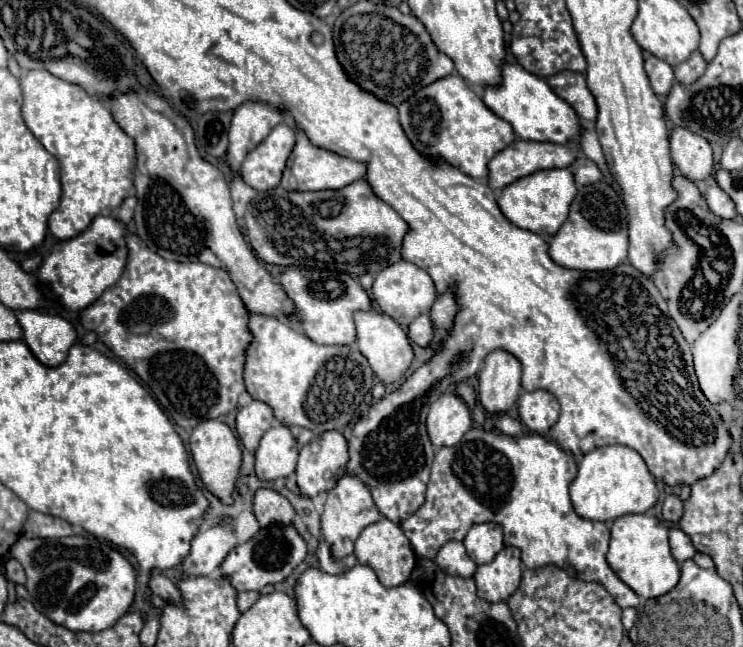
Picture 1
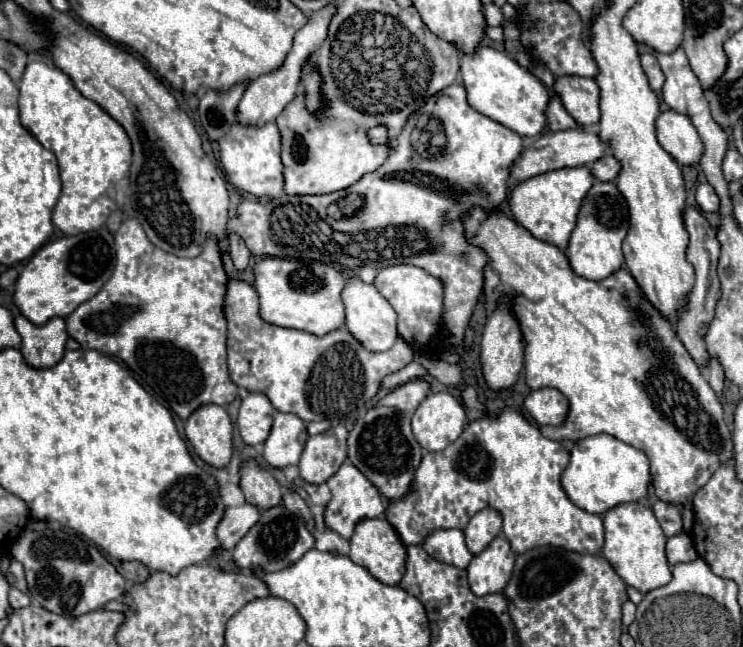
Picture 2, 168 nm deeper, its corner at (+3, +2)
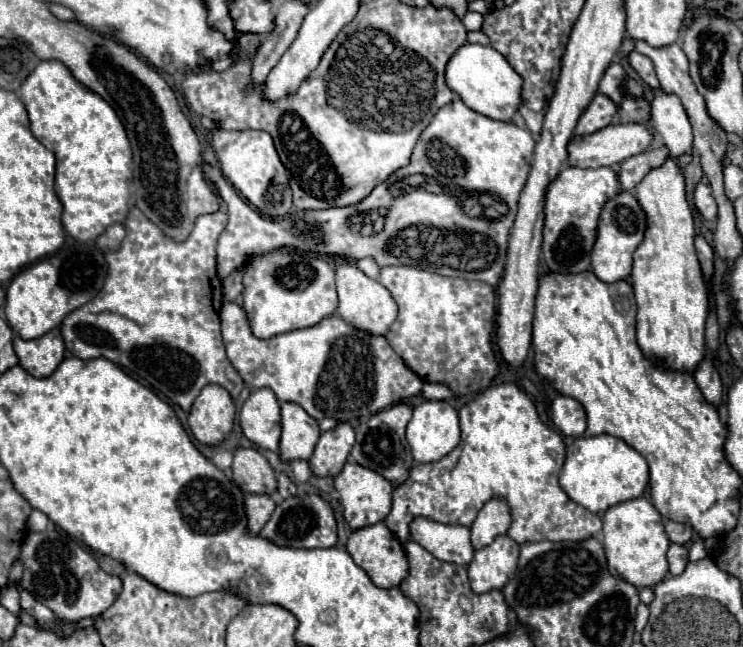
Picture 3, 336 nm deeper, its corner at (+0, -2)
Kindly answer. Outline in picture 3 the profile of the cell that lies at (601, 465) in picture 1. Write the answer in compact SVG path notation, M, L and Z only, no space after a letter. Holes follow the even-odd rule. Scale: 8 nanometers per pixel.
M613 435L577 437L567 449L567 457L559 475L561 489L575 503L583 505L591 513L603 513L617 503L641 497L647 483L649 483L647 461L623 439Z

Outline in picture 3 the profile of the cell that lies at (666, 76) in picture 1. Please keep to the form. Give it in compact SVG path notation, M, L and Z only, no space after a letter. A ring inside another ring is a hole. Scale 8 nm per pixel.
M631 51L627 55L627 63L635 69L635 73L641 77L643 83L647 83L653 89L659 89L659 79L655 75L655 67L653 67L653 63L651 63L649 57L645 57L645 55L637 53L637 51Z

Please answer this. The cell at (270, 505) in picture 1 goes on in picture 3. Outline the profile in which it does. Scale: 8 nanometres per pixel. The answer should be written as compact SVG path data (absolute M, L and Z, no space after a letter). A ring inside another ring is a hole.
M237 447L233 453L233 481L245 493L267 493L277 491L277 477L269 461L257 449Z

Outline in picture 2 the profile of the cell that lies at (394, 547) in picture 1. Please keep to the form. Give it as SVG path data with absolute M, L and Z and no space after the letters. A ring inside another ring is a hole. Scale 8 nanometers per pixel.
M384 517L378 519L364 519L356 525L354 535L350 539L350 555L354 563L366 567L378 581L384 585L398 585L404 571L406 571L406 545L402 539L398 539L398 533L390 523L386 523Z

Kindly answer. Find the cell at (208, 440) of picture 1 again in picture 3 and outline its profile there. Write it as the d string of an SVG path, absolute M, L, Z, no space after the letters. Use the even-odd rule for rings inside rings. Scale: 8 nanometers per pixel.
M205 385L193 401L189 413L189 427L197 441L203 445L219 445L227 431L233 427L235 405L221 385Z

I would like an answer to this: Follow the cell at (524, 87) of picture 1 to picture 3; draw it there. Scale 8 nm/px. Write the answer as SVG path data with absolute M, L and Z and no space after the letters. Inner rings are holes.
M461 45L445 67L445 83L469 109L497 121L511 121L521 105L521 77L513 71L507 59L489 45Z

